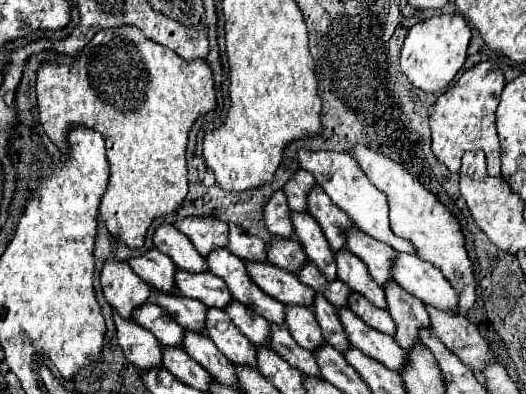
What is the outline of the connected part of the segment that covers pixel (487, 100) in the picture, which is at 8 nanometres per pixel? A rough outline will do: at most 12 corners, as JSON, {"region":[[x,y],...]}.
{"region":[[479,62],[443,92],[429,118],[431,150],[459,172],[483,150],[501,154],[495,110],[505,78]]}

